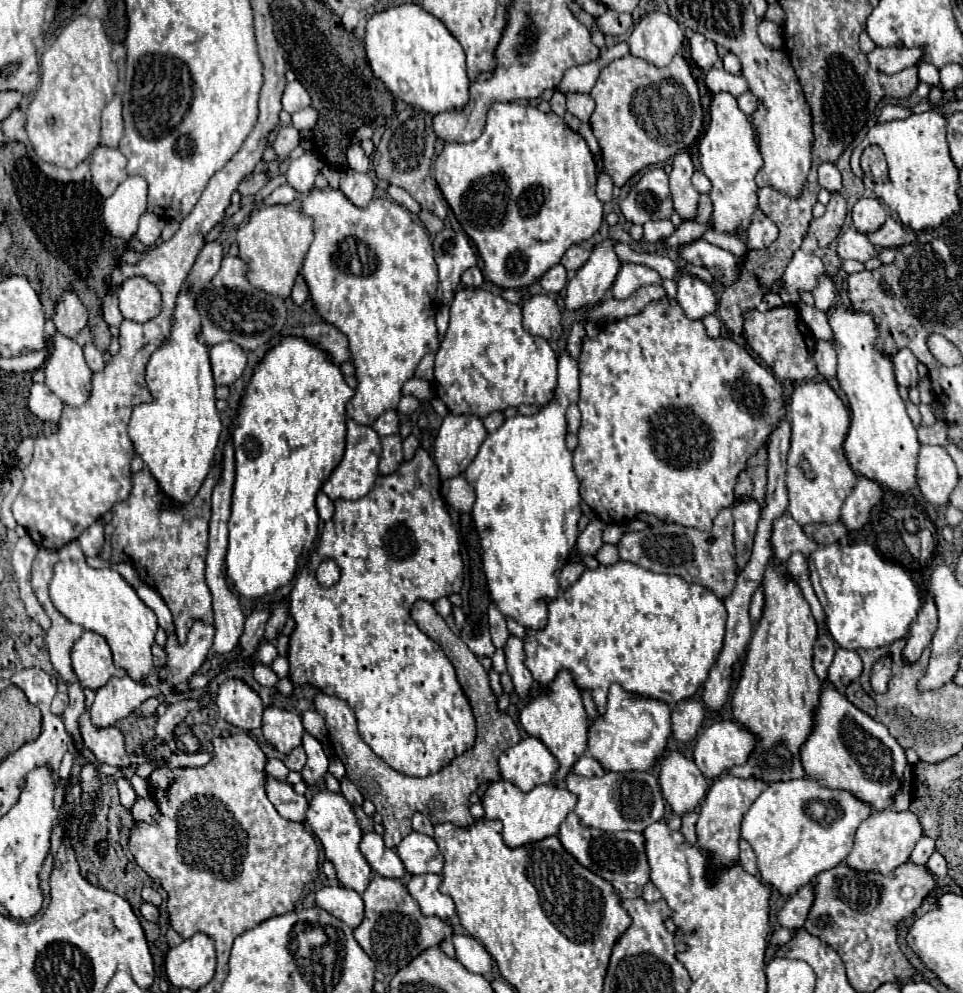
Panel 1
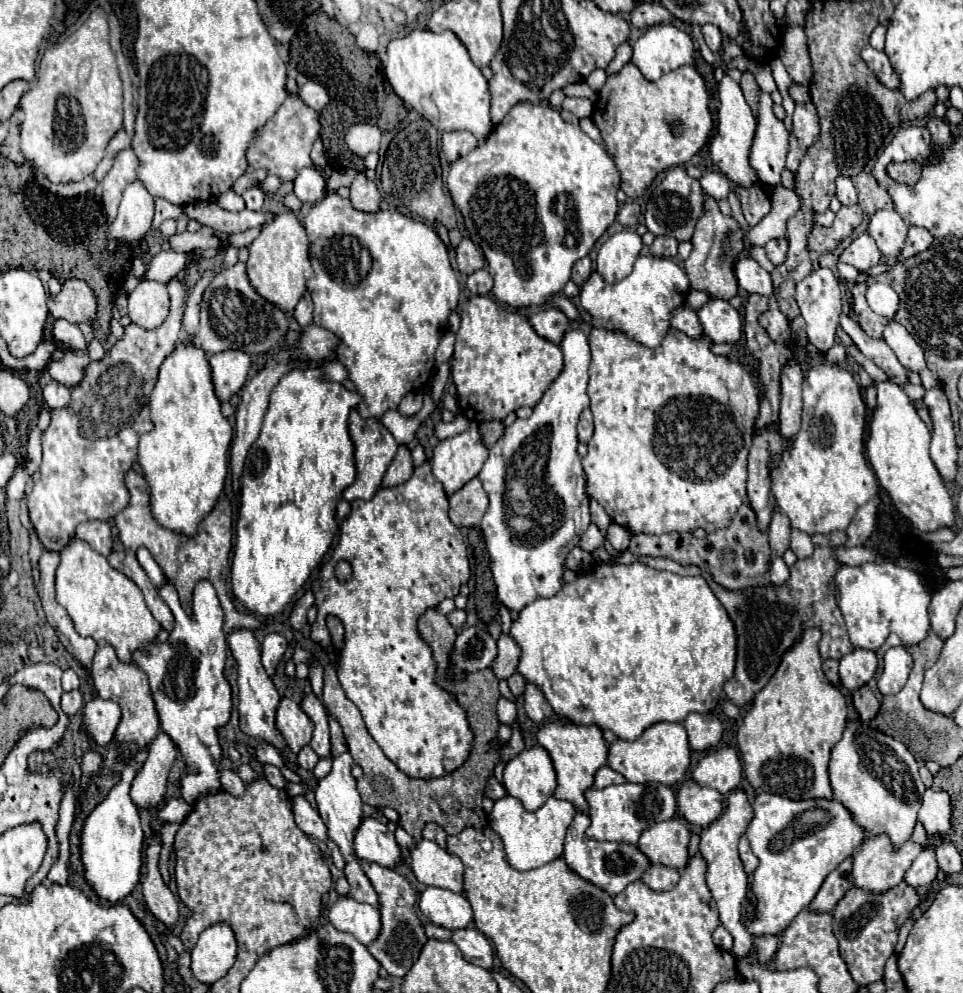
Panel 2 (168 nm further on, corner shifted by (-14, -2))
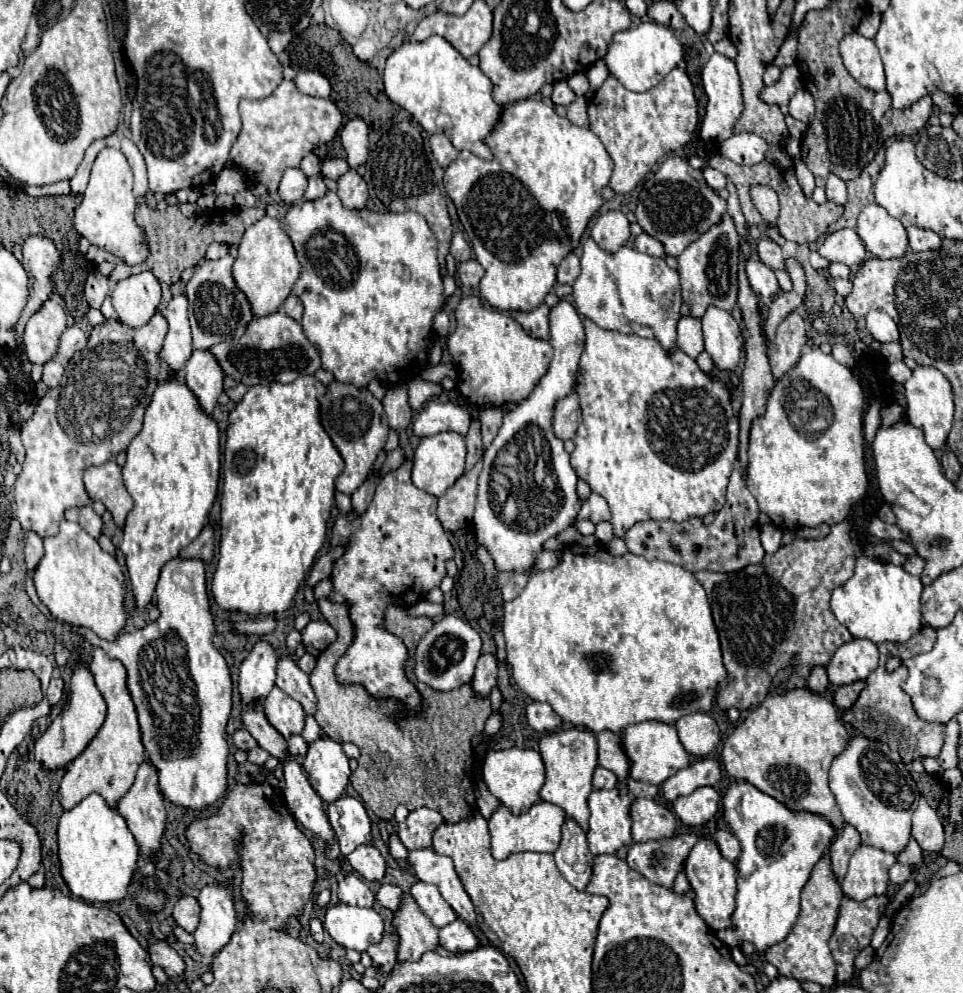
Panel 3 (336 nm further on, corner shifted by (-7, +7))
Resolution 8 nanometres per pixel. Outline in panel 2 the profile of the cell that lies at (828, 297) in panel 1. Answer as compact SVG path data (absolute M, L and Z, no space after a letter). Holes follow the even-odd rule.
M842 314L840 316L840 326L842 330L854 340L854 344L860 348L860 352L872 360L878 368L882 368L888 378L896 384L906 384L908 382L908 374L906 374L906 368L898 362L896 354L888 348L888 344L884 340L874 340L870 338L850 316Z

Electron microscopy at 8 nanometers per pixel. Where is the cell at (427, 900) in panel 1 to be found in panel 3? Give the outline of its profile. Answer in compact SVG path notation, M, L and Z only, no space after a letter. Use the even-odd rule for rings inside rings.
M417 881L411 887L411 895L415 897L419 909L431 919L431 923L435 927L445 927L445 925L449 925L451 921L457 919L451 905L441 897L441 893L439 893L439 889L435 885Z

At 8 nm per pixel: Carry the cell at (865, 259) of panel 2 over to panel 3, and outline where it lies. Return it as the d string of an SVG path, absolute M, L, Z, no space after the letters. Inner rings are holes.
M839 229L819 245L817 253L825 257L829 263L843 263L851 271L855 271L867 257L867 251L855 229Z

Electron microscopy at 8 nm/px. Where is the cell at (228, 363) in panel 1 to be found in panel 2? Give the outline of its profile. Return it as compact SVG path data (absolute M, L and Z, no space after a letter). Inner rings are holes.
M228 350L212 356L210 366L216 396L222 402L228 402L230 396L236 394L246 384L252 366L252 356L240 350Z

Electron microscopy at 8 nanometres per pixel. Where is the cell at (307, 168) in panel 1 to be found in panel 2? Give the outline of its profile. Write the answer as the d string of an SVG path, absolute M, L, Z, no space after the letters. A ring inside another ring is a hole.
M304 168L294 180L294 194L308 204L316 204L324 198L324 178L316 168Z

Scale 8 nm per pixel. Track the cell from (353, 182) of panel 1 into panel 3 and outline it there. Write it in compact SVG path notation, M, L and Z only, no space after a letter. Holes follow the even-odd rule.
M347 171L337 181L337 195L341 197L341 201L347 209L363 209L367 203L367 197L369 197L367 183L355 171Z

